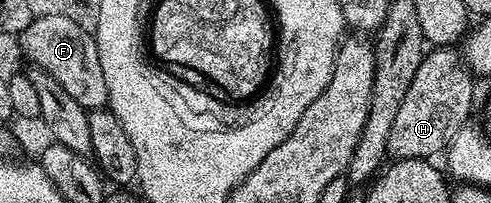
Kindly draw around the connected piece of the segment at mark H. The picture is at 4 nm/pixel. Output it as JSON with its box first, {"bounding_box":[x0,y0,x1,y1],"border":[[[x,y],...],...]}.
{"bounding_box":[388,48,475,159],"border":[[[433,48],[424,55],[392,121],[388,153],[394,159],[436,159],[436,154],[444,155],[448,151],[453,137],[470,121],[475,78],[467,69],[462,55],[455,51],[453,48]]]}

